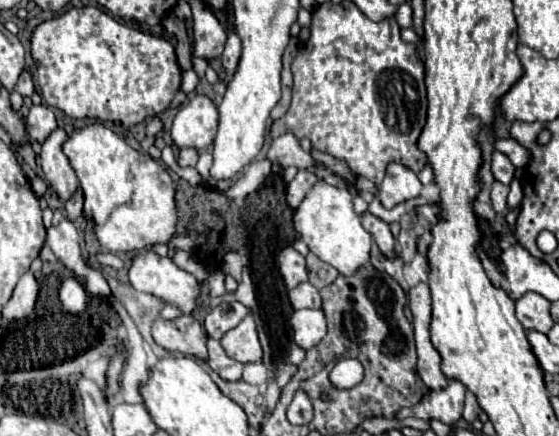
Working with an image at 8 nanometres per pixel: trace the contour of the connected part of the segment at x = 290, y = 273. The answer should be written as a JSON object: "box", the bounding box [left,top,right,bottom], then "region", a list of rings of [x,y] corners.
{"box":[276,246,308,288],"region":[[[286,246],[286,248],[278,250],[276,262],[278,262],[280,276],[282,276],[282,280],[284,280],[284,284],[286,284],[288,288],[294,288],[294,286],[298,286],[300,282],[308,280],[306,260],[304,260],[304,256],[298,254],[292,246]]]}

